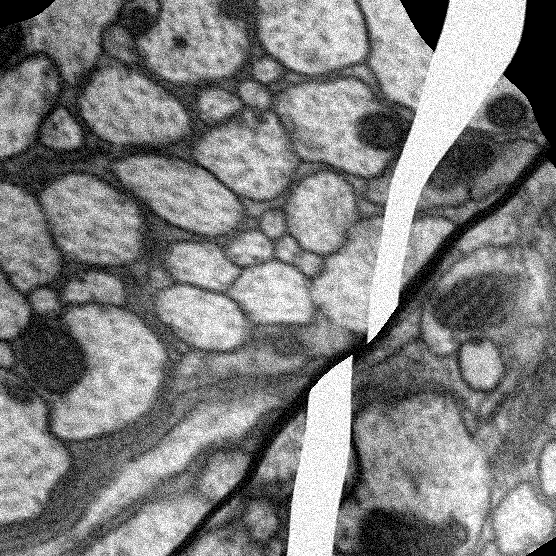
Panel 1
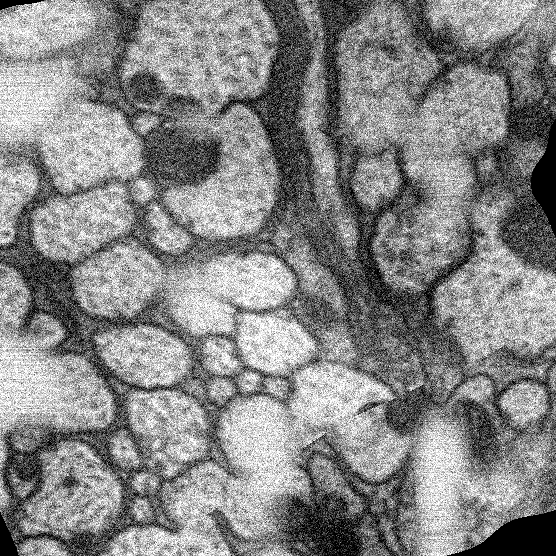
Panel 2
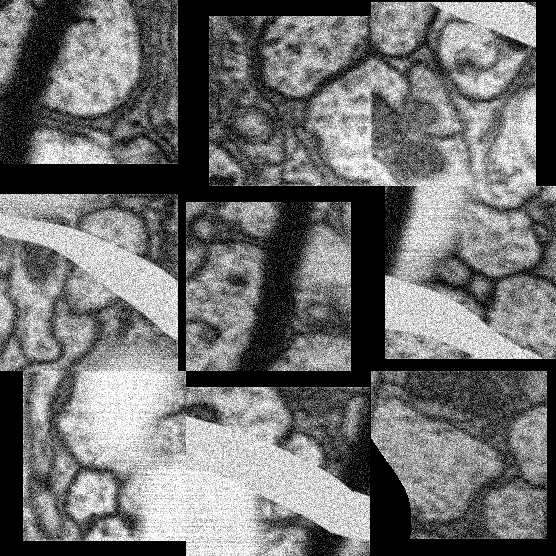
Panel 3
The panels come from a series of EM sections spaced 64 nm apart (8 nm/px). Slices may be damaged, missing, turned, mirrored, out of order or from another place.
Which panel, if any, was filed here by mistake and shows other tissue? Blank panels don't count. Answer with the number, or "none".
none

